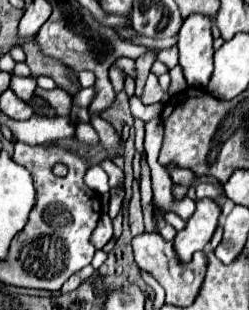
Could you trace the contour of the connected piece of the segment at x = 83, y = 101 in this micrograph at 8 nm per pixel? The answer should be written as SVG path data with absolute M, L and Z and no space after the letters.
M89 87L89 89L81 89L79 93L73 95L73 103L79 105L79 107L89 107L89 101L95 97L95 89Z

